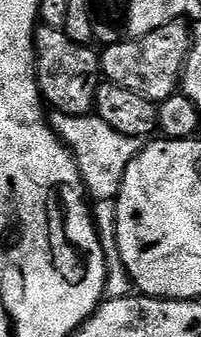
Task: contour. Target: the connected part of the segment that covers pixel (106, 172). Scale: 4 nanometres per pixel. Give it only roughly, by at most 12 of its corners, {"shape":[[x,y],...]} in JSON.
{"shape":[[97,114],[49,123],[88,197],[115,200],[144,141]]}

